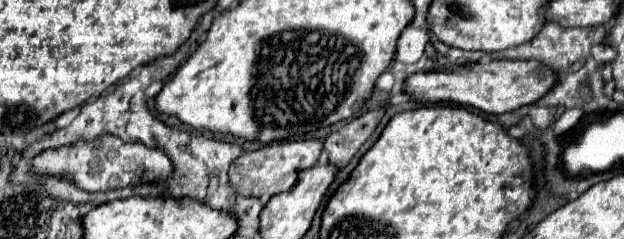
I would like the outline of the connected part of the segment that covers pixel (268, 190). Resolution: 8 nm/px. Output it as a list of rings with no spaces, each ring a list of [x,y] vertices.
[[[289,138],[281,142],[274,141],[254,152],[246,152],[244,156],[240,156],[240,160],[236,160],[236,164],[232,164],[232,172],[230,172],[232,186],[236,188],[238,194],[254,196],[254,198],[262,198],[262,196],[270,198],[274,194],[286,192],[288,188],[294,186],[302,170],[312,168],[318,162],[322,148],[324,146],[320,139]]]

